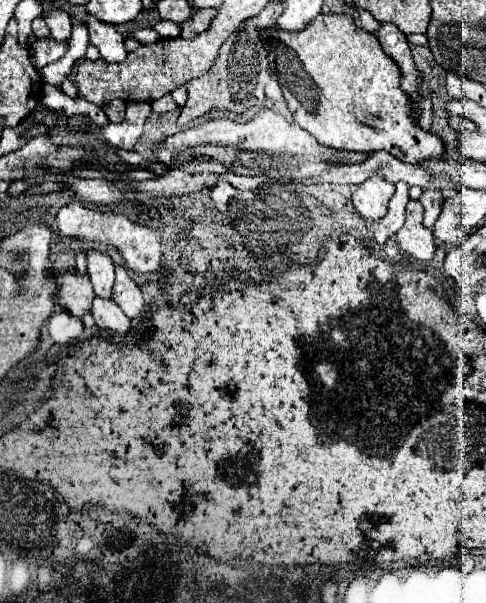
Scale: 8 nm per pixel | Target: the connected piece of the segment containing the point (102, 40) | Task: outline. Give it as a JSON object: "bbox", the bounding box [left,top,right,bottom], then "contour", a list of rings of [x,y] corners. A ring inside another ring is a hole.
{"bbox":[89,17,127,63],"contour":[[[89,17],[89,41],[101,53],[101,59],[107,63],[121,63],[127,57],[127,49],[123,45],[123,35],[117,33],[113,25],[101,25],[95,17]]]}

